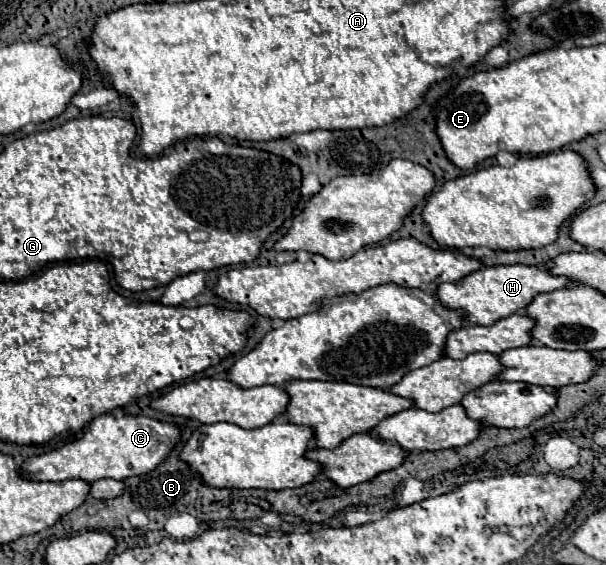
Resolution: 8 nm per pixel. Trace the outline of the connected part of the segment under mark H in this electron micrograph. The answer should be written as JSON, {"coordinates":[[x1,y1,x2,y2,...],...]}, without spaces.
{"coordinates":[[513,264,513,266,485,266,459,282,443,284,437,288,437,298,447,308,461,308,467,312,467,322,491,326,501,318,507,318,519,310,525,310,537,294,547,294,559,288,567,288,573,284,567,276,553,276,547,268,527,266,527,264]]}

